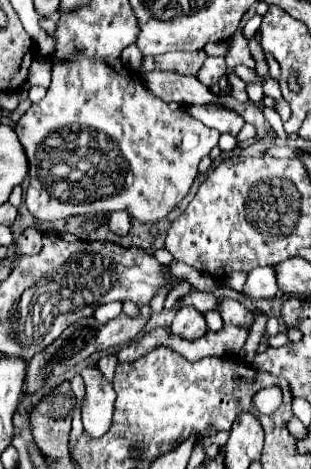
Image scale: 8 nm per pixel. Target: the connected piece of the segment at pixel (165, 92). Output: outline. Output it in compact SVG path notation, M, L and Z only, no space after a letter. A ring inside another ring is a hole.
M151 71L143 75L145 85L149 87L149 91L153 91L153 95L157 95L159 99L163 99L165 103L179 103L179 105L203 105L203 103L219 103L219 99L205 87L199 83L197 77L193 75L179 75L173 71Z

